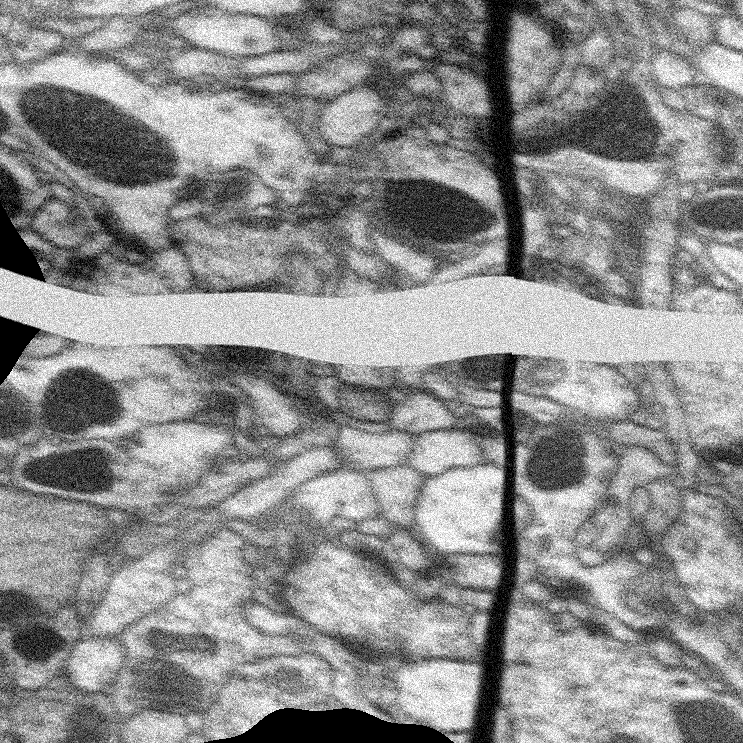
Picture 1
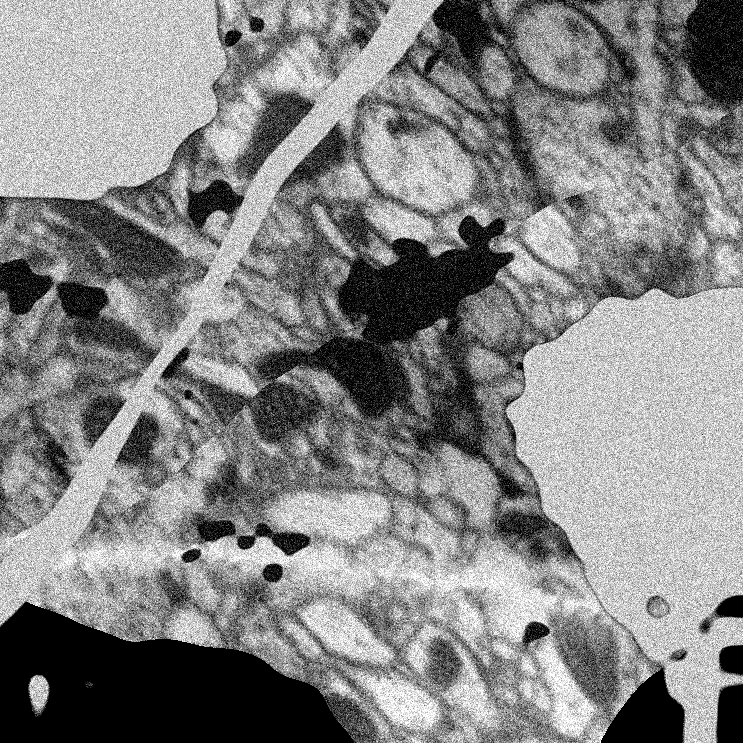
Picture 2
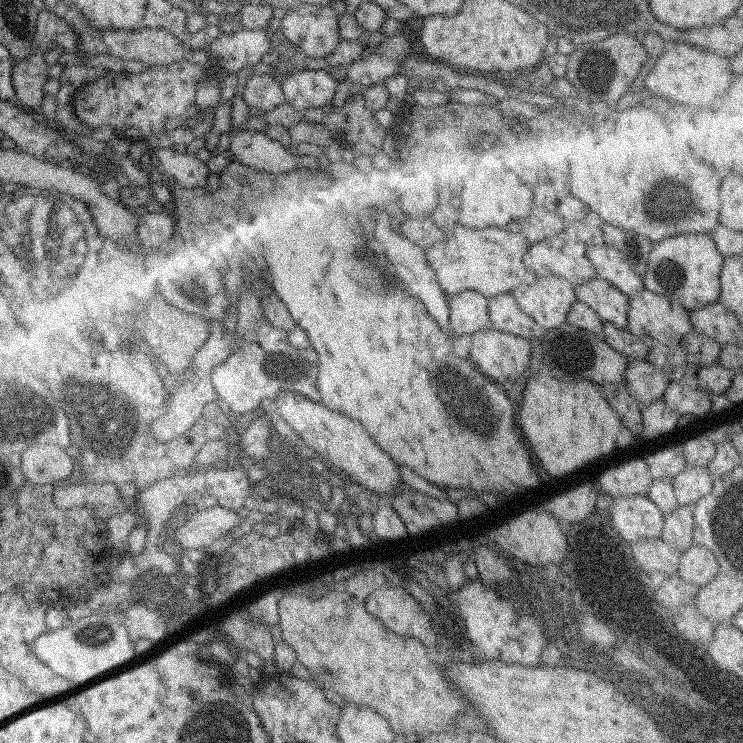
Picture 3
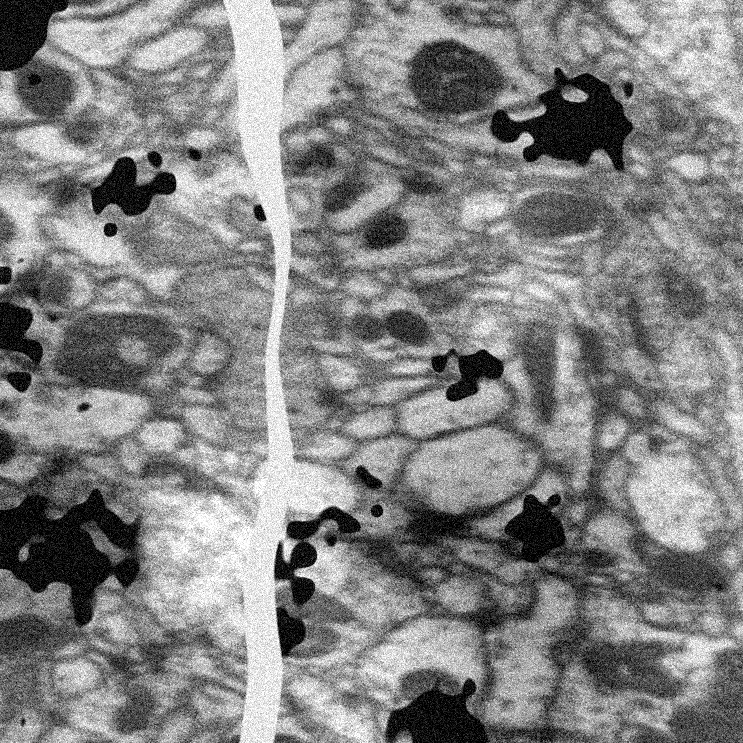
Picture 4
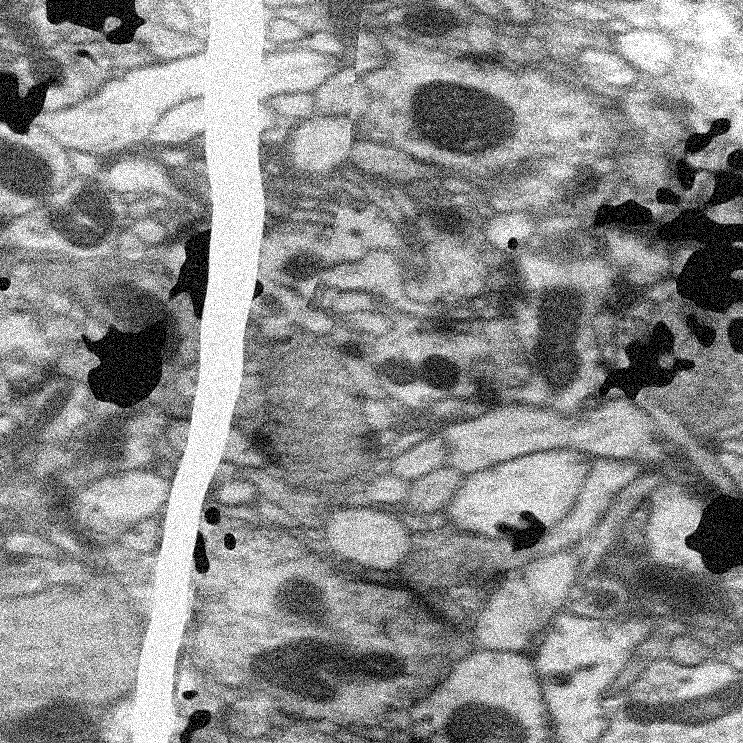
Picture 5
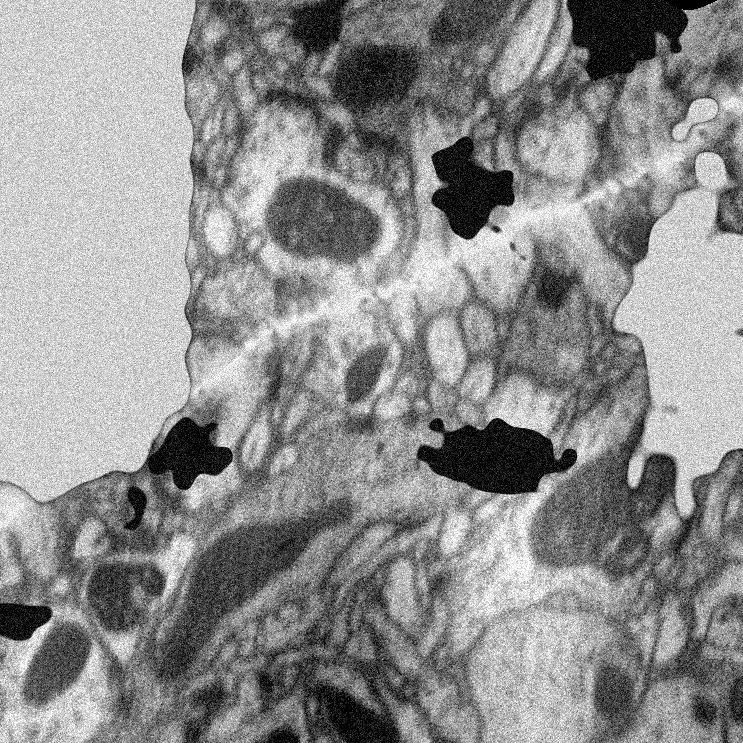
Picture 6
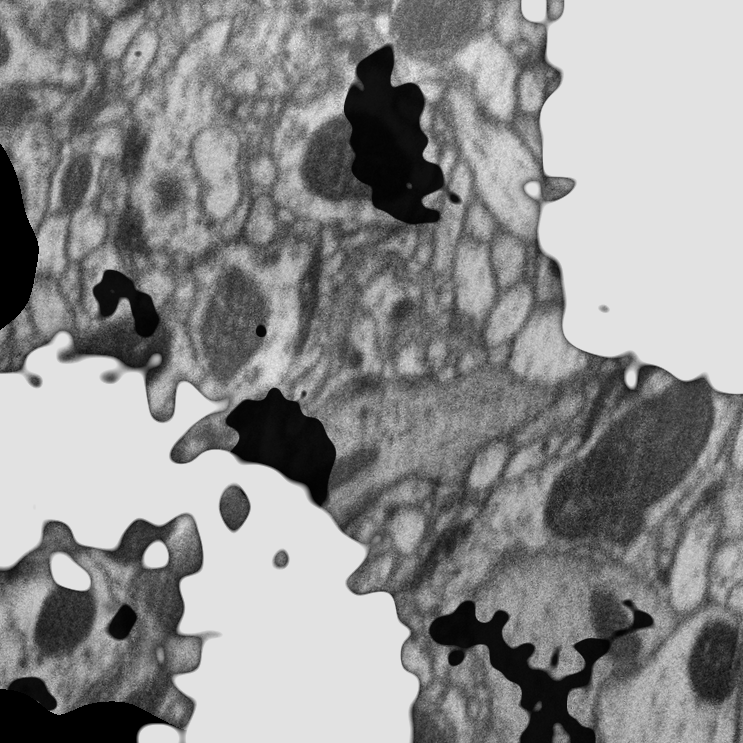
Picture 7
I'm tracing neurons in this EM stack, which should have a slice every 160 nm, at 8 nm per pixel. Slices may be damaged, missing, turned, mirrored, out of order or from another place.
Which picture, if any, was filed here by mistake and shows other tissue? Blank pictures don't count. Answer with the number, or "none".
3

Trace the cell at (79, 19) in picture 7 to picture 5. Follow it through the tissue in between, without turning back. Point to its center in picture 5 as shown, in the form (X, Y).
(588, 11)

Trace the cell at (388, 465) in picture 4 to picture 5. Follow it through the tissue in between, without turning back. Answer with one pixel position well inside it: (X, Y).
(431, 493)

